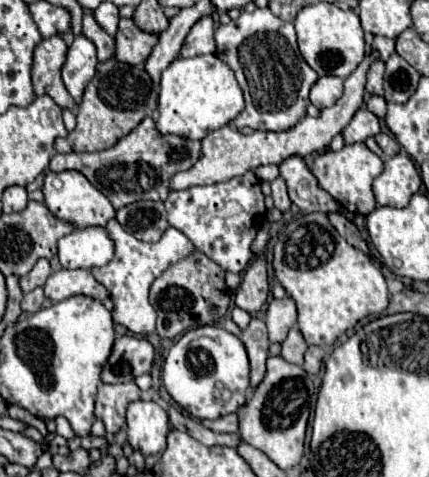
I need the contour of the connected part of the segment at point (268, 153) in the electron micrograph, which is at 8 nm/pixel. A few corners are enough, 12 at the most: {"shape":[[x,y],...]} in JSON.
{"shape":[[366,55],[344,95],[280,133],[232,127],[202,139],[202,159],[172,189],[212,185],[326,149],[364,105]]}

